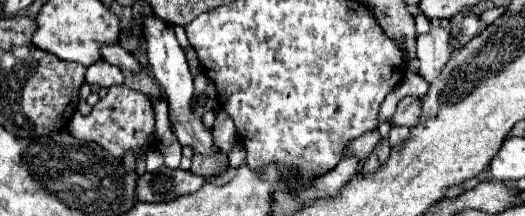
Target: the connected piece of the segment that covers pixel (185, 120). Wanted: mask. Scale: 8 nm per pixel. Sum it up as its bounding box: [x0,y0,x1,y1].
[143,16,221,156]

